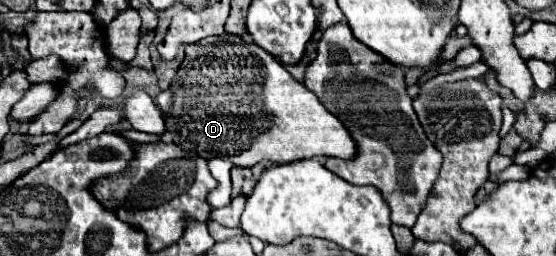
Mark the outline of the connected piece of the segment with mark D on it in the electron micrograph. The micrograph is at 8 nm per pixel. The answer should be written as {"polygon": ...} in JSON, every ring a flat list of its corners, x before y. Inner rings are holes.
{"polygon":[[224,35,206,37,198,43,186,45,186,55,176,71,176,77,170,87,156,97,156,103,164,113,166,133,172,143,206,161,222,157,236,167,254,167,260,161,292,163,310,157,350,159,356,153,356,143,350,133,346,133,346,127,332,113,328,113,318,97,298,83,284,69,284,65,278,63,278,59,270,57,252,41]]}

